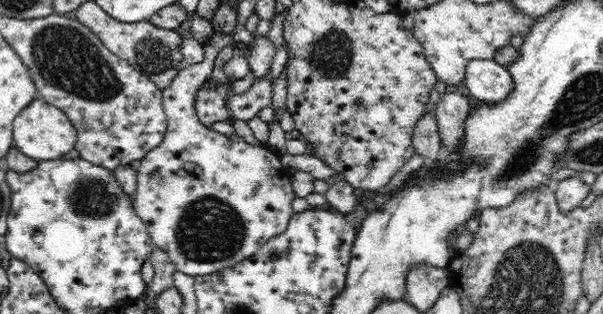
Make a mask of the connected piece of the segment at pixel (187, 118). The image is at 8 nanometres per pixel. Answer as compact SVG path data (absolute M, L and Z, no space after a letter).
M215 32L203 43L203 61L183 68L171 86L162 91L167 132L161 145L149 151L136 170L137 187L132 197L136 215L145 222L155 247L169 254L176 271L194 278L233 267L255 255L264 243L287 229L294 215L292 203L296 195L291 185L292 173L283 166L280 155L265 145L251 145L240 136L222 135L205 127L197 118L195 94L213 72L217 53L231 40L231 35Z

